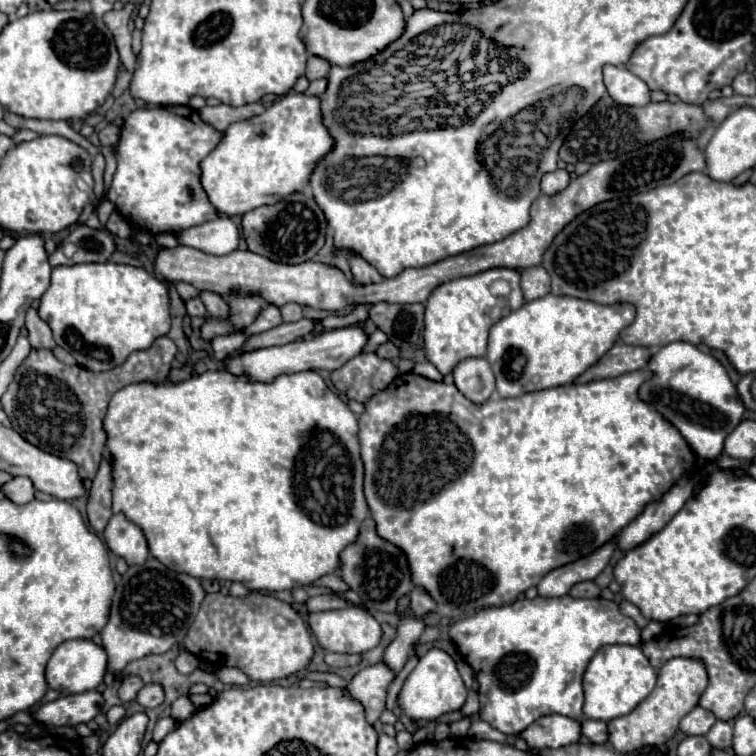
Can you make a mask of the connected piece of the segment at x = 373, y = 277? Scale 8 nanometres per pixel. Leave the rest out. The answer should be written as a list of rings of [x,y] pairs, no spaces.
[[[350,256],[350,268],[352,268],[352,274],[354,274],[354,280],[356,284],[360,286],[366,286],[366,284],[376,284],[380,280],[384,280],[376,268],[372,268],[368,262],[364,262],[360,256]]]

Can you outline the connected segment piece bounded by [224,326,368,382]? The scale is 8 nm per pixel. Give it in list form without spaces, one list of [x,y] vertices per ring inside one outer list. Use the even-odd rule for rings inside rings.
[[[348,326],[338,328],[332,332],[322,332],[312,340],[296,340],[282,346],[270,346],[270,348],[258,348],[258,350],[244,350],[236,356],[230,356],[224,360],[224,370],[234,376],[248,376],[252,382],[272,382],[274,378],[282,374],[296,374],[302,370],[338,370],[342,368],[350,358],[358,356],[362,346],[366,344],[368,336],[360,326]]]

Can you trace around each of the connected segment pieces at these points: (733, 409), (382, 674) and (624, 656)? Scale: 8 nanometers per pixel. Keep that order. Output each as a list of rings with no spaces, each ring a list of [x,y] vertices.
[[[672,342],[652,352],[648,370],[652,378],[640,386],[640,400],[652,404],[686,438],[698,456],[714,460],[722,452],[724,438],[740,424],[744,414],[742,400],[724,366],[716,358],[700,352],[694,344]]]
[[[378,662],[374,666],[362,668],[346,684],[348,696],[364,706],[368,724],[374,724],[380,718],[380,714],[384,712],[386,688],[392,680],[394,680],[394,674],[390,672],[390,668],[384,662]]]
[[[608,644],[590,660],[584,672],[584,716],[592,720],[612,720],[636,708],[656,686],[656,670],[650,666],[640,646]]]

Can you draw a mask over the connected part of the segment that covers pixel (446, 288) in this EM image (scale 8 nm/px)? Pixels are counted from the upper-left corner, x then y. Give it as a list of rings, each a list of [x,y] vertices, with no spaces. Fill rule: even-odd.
[[[492,268],[436,286],[426,302],[426,318],[424,318],[426,358],[442,374],[450,374],[454,364],[460,362],[462,358],[486,356],[490,326],[504,314],[520,308],[522,304],[524,298],[520,288],[520,272],[514,268]]]

